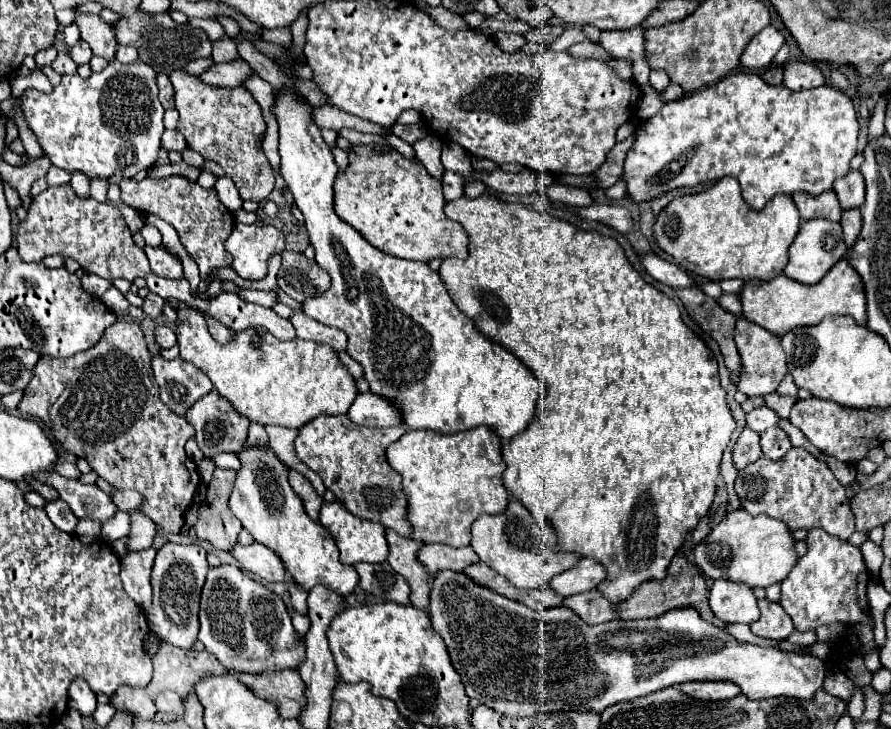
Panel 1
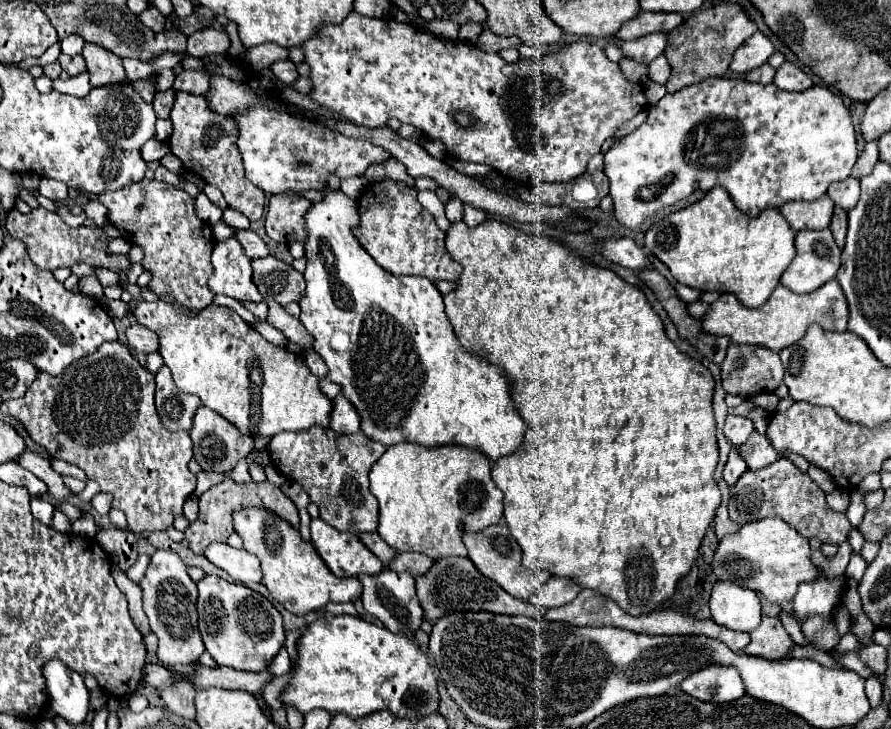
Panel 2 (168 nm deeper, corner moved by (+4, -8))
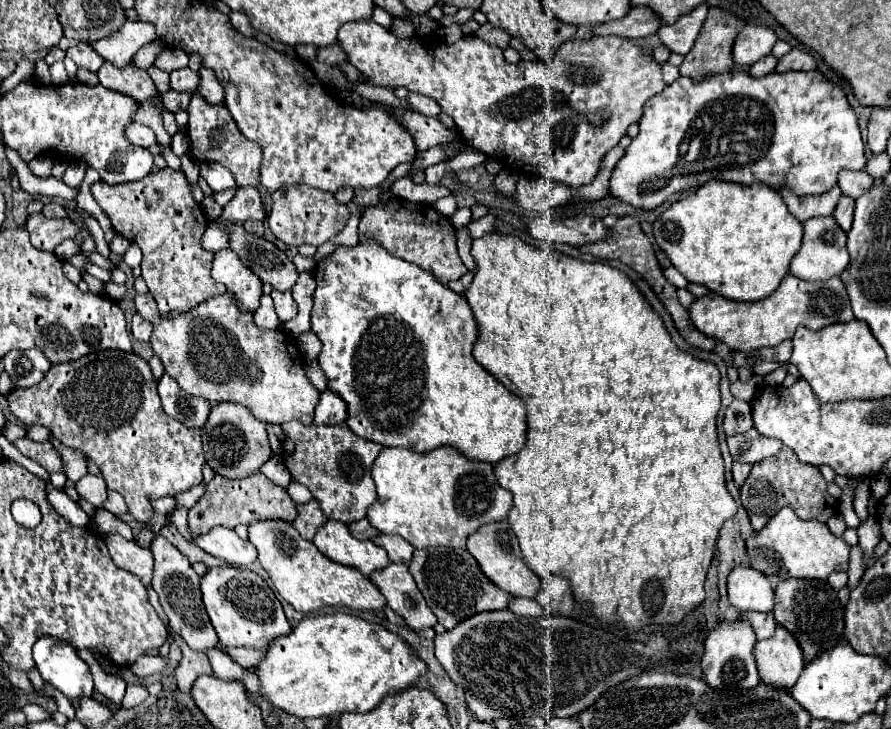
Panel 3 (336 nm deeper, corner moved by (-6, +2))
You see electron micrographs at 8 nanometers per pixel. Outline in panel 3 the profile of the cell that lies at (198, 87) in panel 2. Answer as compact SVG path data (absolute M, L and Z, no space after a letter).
M188 67L184 69L176 69L170 73L170 87L174 91L188 91L188 93L194 93L196 87L200 83L200 75Z

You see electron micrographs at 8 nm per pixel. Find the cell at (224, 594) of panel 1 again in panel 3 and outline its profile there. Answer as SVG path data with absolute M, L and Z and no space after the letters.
M212 567L200 579L200 589L208 617L224 647L252 647L264 651L270 639L288 635L292 629L282 603L276 599L268 583L254 571L238 567Z

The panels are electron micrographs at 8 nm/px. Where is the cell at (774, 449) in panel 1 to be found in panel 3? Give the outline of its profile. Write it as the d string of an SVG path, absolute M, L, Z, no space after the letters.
M750 429L744 435L728 437L728 447L730 447L734 461L754 465L766 457L776 455L782 449L782 443L776 439L760 435L756 429Z

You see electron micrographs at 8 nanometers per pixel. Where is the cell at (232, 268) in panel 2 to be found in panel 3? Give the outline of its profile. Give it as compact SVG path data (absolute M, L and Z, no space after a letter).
M220 249L216 253L214 263L212 263L212 277L218 283L224 283L226 289L236 295L242 309L252 311L252 313L256 311L256 307L260 305L260 297L262 297L262 281L252 271L248 271L248 267L244 267L244 263L240 263L240 257L232 249Z

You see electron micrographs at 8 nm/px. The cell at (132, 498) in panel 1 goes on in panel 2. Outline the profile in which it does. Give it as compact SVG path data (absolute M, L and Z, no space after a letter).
M96 493L94 497L92 497L92 501L90 501L90 507L96 511L96 513L100 513L100 515L108 515L108 511L112 509L110 507L110 495L108 493Z

